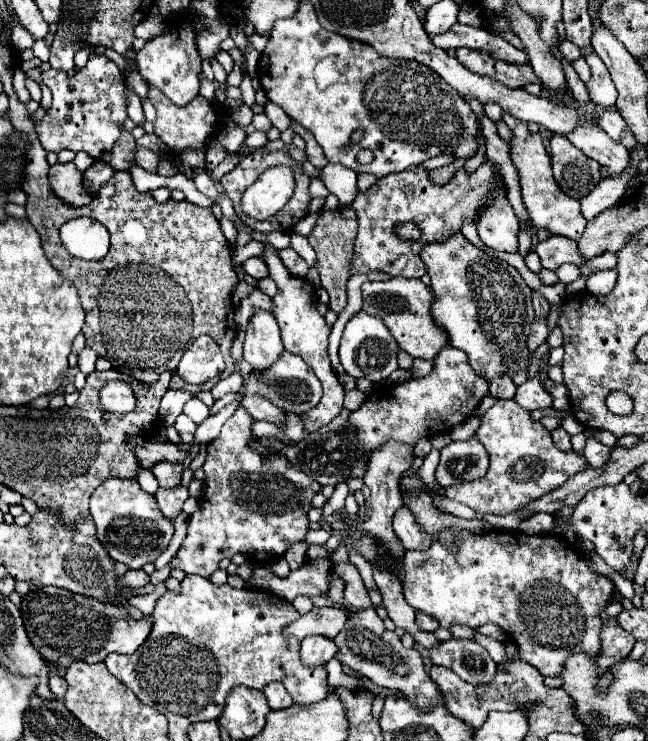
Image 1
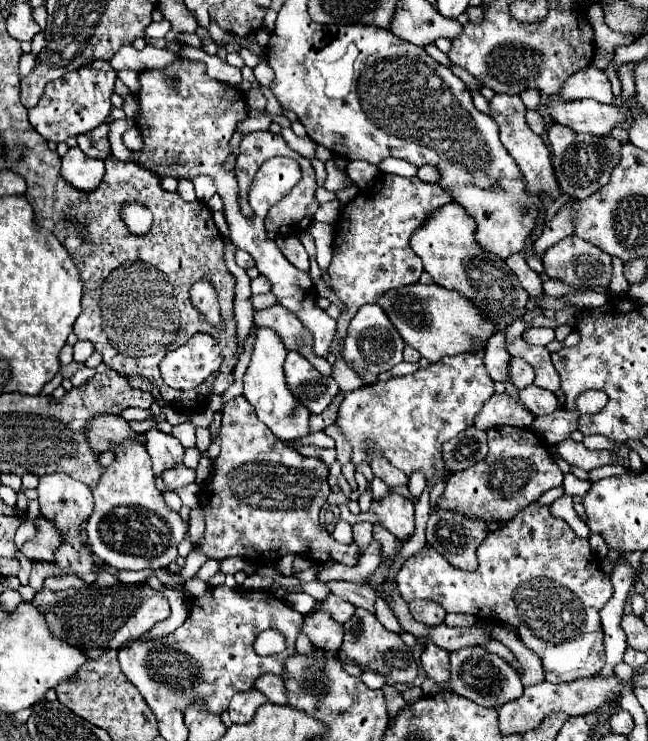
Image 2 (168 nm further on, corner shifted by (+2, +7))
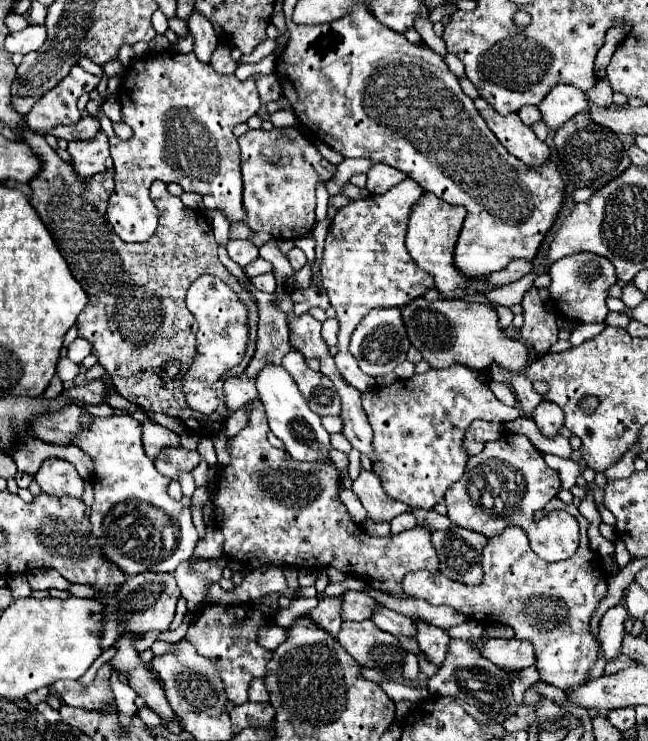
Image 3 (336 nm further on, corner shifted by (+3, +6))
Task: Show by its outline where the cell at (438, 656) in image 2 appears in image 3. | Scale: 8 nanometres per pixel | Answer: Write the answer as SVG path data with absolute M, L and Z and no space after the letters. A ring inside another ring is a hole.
M416 622L416 626L418 626L416 640L422 652L428 656L432 664L442 664L446 650L448 650L448 642L450 642L448 632L436 626L428 626L426 622Z

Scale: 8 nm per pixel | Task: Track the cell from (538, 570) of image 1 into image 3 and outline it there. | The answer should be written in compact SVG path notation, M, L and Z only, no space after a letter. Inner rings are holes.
M552 498L548 506L536 512L534 520L540 520L546 512L554 508L564 508L572 516L578 518L580 524L580 548L576 554L562 562L546 562L538 558L530 544L528 536L510 526L502 534L488 540L488 546L482 552L484 566L484 582L478 586L466 586L460 582L452 582L444 574L428 574L426 570L408 574L402 582L404 592L414 598L424 598L426 602L438 606L446 604L466 614L470 620L482 624L506 624L514 628L516 638L530 640L536 650L536 668L540 672L540 680L552 684L556 688L568 690L570 686L588 678L590 666L596 662L600 642L592 638L588 624L598 606L598 602L606 594L606 576L600 570L596 552L590 550L588 544L588 520L580 514L574 504L564 504L558 498Z

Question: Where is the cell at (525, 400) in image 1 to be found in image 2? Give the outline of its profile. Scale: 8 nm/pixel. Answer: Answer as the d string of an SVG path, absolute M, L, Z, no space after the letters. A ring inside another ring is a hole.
M527 385L525 389L519 389L519 401L525 409L529 409L535 415L547 415L559 409L555 393L537 385Z

